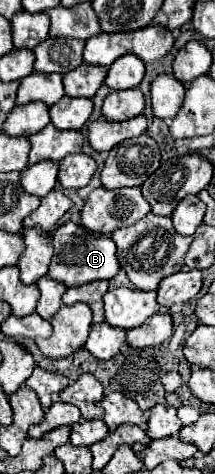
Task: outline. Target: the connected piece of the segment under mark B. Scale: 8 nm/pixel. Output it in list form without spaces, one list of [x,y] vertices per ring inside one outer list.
[[[66,222],[54,232],[52,244],[54,244],[54,254],[52,254],[48,276],[54,278],[56,282],[62,282],[68,288],[80,286],[86,282],[94,282],[94,280],[110,280],[120,270],[120,264],[116,260],[114,240],[108,236],[94,238],[90,232],[86,232],[82,226],[74,222]]]

